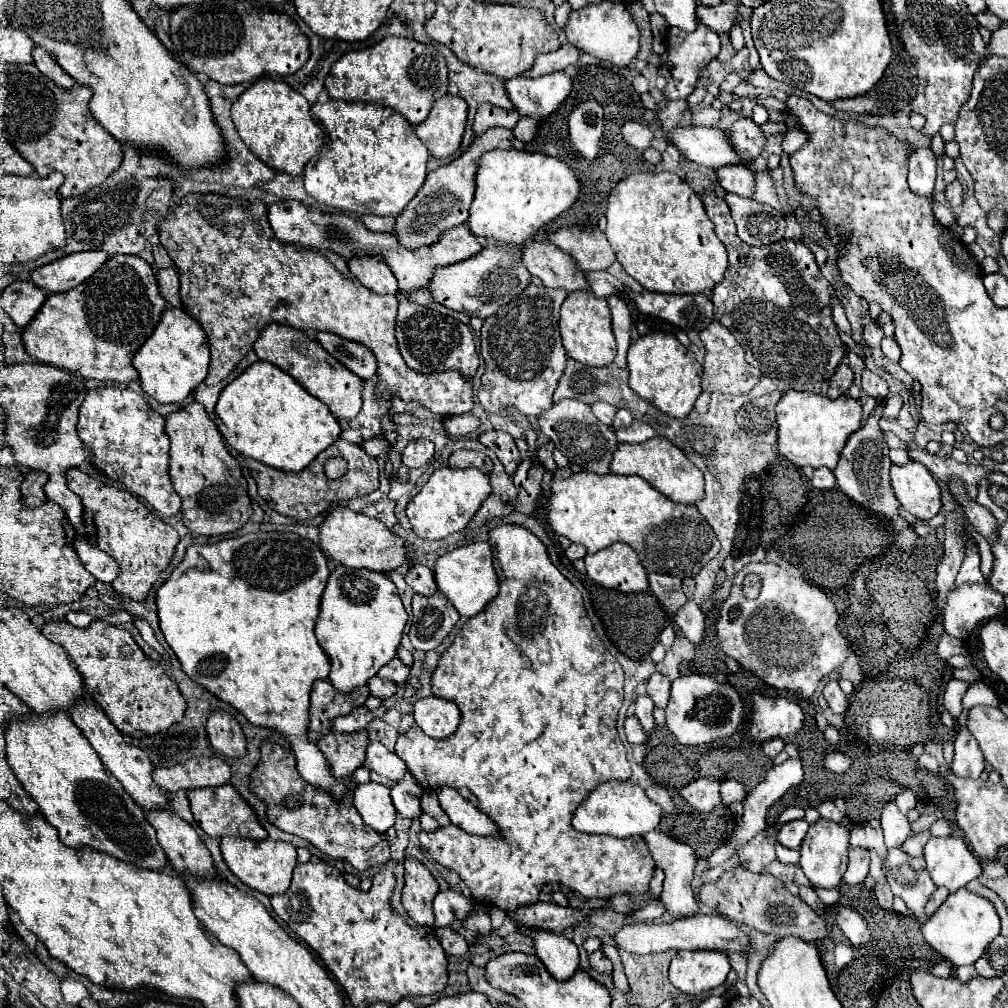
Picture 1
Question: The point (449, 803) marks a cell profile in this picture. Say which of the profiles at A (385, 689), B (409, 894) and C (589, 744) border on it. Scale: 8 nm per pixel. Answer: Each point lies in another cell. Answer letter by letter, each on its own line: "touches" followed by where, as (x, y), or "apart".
A: apart
B: apart
C: touches (480, 834)

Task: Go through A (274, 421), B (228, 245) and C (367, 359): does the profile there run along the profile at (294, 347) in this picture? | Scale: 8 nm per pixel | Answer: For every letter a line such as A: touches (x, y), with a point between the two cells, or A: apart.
A: touches (301, 386)
B: touches (277, 322)
C: touches (337, 359)

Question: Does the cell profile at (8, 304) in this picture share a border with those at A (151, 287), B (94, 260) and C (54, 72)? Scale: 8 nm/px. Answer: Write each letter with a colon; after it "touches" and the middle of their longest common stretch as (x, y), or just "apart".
A: touches (37, 312)
B: touches (38, 287)
C: apart

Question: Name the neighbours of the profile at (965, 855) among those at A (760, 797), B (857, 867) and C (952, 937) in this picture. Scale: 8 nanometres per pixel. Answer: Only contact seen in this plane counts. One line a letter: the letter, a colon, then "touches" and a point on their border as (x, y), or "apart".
A: apart
B: apart
C: touches (958, 889)

